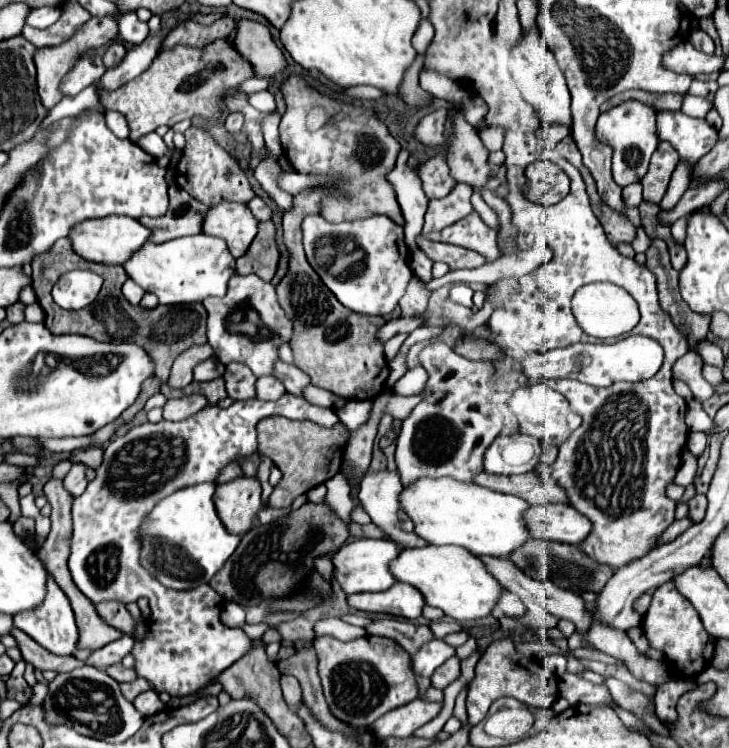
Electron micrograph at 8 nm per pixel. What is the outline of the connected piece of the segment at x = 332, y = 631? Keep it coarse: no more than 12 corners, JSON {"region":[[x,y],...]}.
{"region":[[321,619],[314,626],[315,637],[351,641],[365,635],[363,627],[339,619]]}

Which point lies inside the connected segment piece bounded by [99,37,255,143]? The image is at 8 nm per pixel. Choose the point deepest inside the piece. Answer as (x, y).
(183, 82)

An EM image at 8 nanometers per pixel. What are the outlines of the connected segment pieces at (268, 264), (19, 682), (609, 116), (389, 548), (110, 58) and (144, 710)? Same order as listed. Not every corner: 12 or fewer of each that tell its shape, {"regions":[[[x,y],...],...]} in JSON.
{"regions":[[[259,223],[237,273],[271,281],[279,265],[275,223]],[[25,661],[7,679],[7,697],[29,703],[32,690],[25,679]],[[627,99],[597,117],[613,179],[641,181],[659,137],[655,111]],[[355,539],[335,555],[347,593],[385,591],[401,549],[385,539]],[[117,37],[109,45],[103,61],[107,67],[119,63],[125,55],[125,45]],[[143,691],[133,701],[143,715],[155,715],[165,709],[157,691]]]}

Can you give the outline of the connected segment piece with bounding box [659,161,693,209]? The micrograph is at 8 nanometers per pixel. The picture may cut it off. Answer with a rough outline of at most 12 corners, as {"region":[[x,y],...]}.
{"region":[[679,161],[673,171],[661,209],[677,205],[689,187],[693,165]]}

